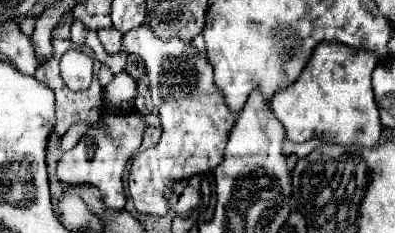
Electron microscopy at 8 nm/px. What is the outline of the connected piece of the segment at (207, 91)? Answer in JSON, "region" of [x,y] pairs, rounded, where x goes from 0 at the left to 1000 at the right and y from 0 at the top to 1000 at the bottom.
{"region":[[[359,103],[319,146],[314,197],[324,223],[344,223],[365,258],[370,318],[380,335],[385,446],[410,524],[410,584],[400,618],[349,652],[334,687],[324,824],[349,910],[420,927],[425,858],[415,833],[451,773],[542,738],[542,721],[562,695],[577,567],[597,524],[597,489],[582,481],[562,395],[547,378],[537,292],[516,223],[501,223],[486,189],[466,180],[461,232],[461,180],[451,163],[405,172],[375,103]]]}

